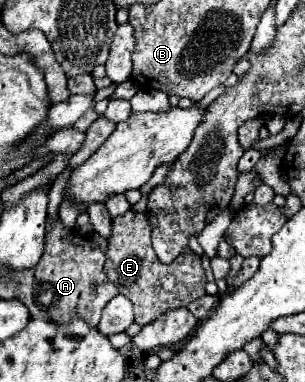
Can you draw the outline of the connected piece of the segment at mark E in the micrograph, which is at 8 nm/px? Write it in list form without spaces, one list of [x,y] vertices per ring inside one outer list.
[[[128,210],[124,216],[112,220],[112,234],[108,236],[104,266],[110,282],[114,282],[120,294],[128,296],[128,300],[134,304],[134,316],[140,326],[154,322],[172,308],[186,308],[190,302],[206,294],[206,274],[202,268],[202,260],[190,248],[184,248],[184,252],[172,264],[160,264],[150,242],[150,218],[152,214],[148,210]]]

